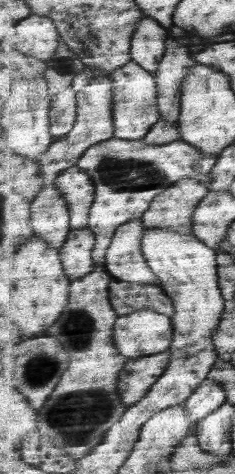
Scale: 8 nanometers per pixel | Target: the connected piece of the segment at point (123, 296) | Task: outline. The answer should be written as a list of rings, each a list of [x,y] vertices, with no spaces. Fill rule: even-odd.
[[[113,278],[111,289],[113,306],[122,316],[143,309],[154,309],[170,317],[177,312],[173,298],[156,284],[139,284]]]

